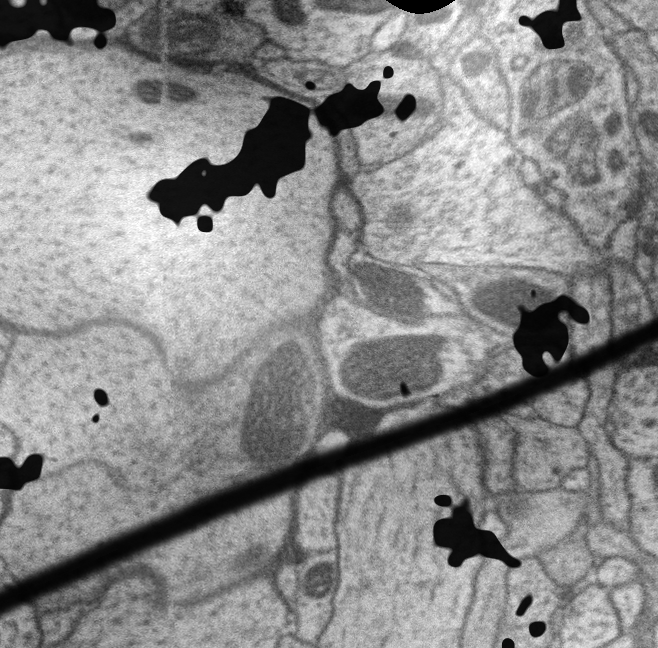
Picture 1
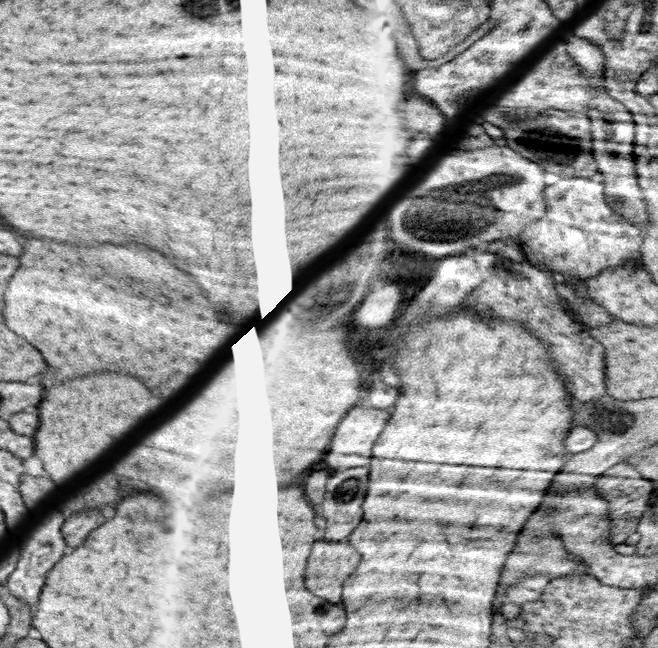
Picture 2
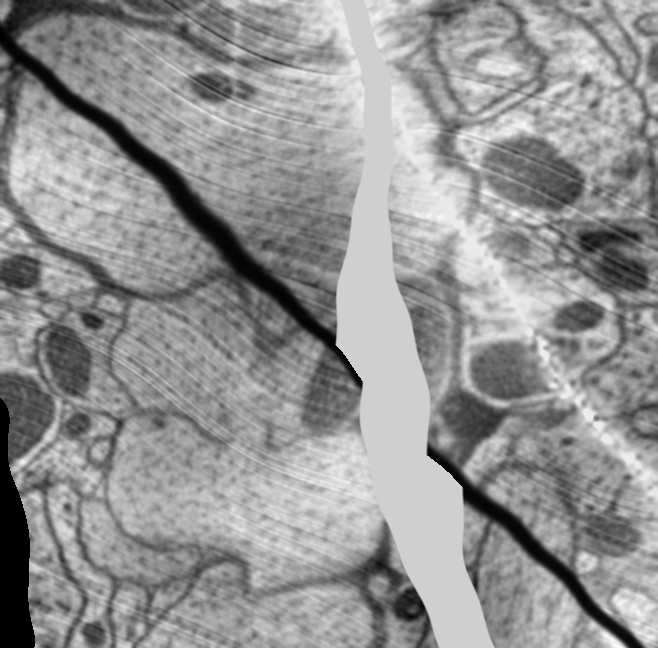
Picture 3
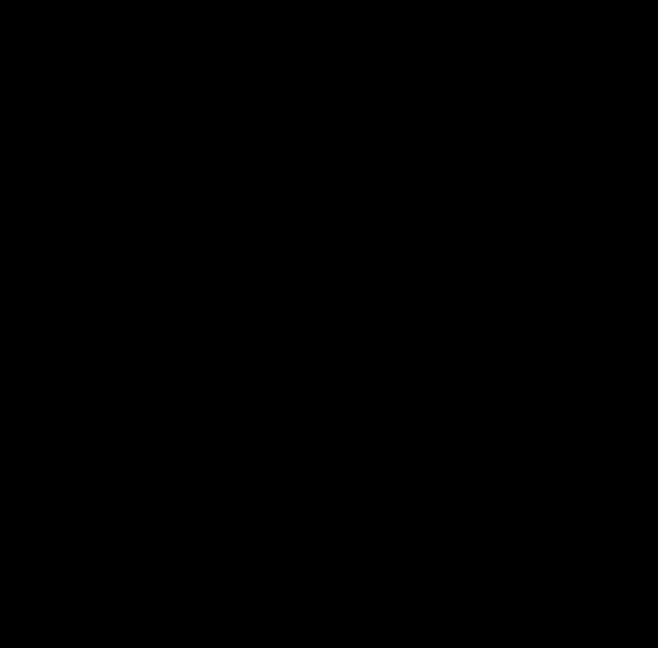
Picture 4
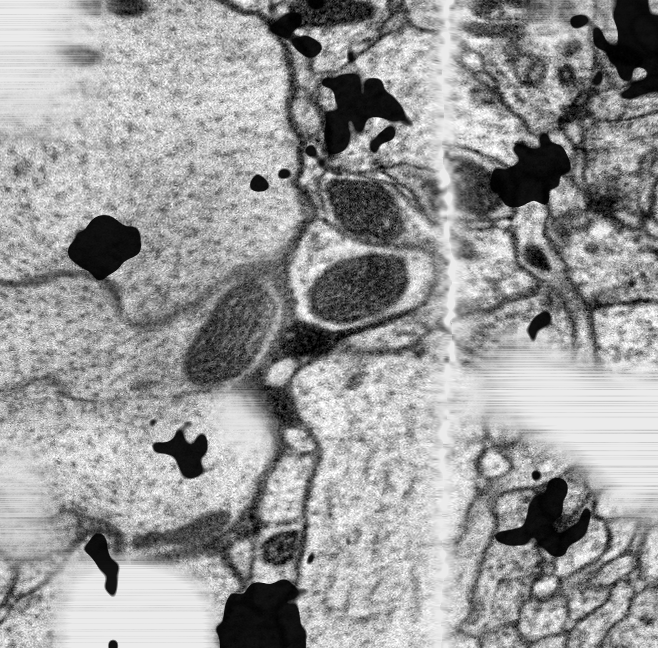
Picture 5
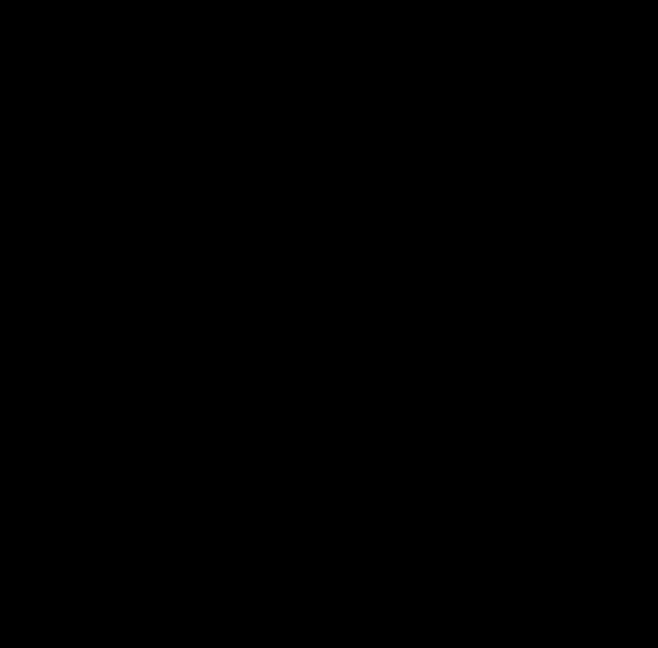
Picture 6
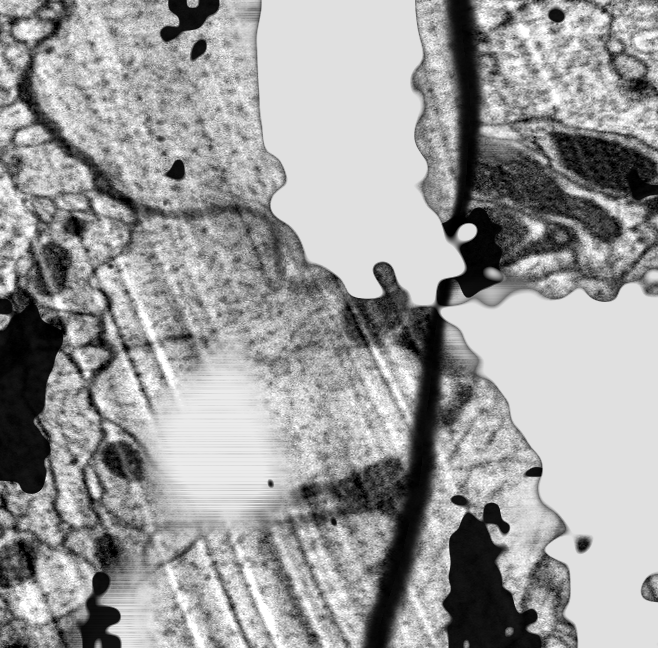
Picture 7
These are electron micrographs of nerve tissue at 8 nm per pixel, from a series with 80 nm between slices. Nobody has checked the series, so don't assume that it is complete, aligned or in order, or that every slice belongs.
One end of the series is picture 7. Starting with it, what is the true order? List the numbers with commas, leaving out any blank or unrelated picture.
7, 5, 1, 2, 3

